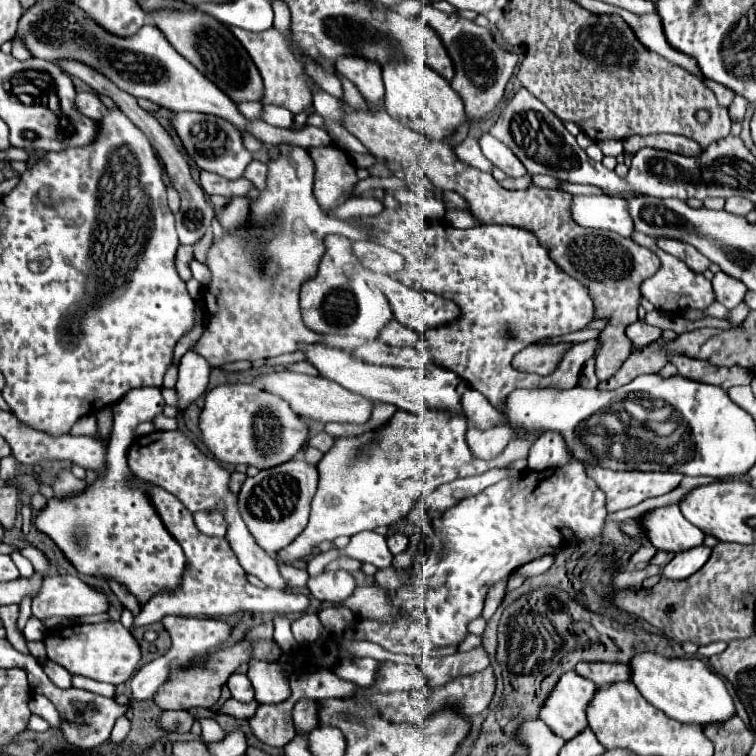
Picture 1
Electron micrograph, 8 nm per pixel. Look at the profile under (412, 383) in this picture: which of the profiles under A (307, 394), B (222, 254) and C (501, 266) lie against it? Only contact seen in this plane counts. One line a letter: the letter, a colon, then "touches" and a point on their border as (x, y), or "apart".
A: touches (345, 387)
B: touches (306, 343)
C: touches (452, 371)

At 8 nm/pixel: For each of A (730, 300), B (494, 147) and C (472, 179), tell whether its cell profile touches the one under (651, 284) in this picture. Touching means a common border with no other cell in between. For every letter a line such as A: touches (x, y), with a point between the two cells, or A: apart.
A: touches (712, 289)
B: apart
C: touches (654, 255)

